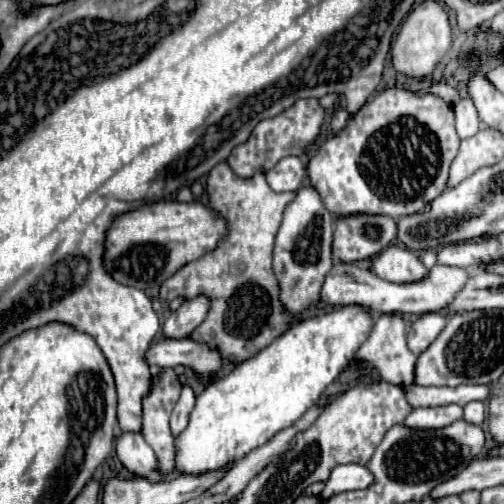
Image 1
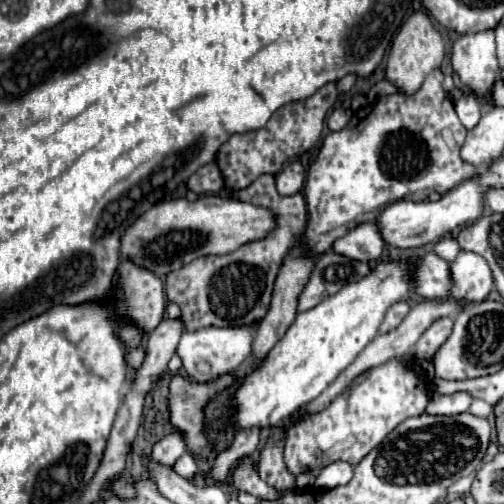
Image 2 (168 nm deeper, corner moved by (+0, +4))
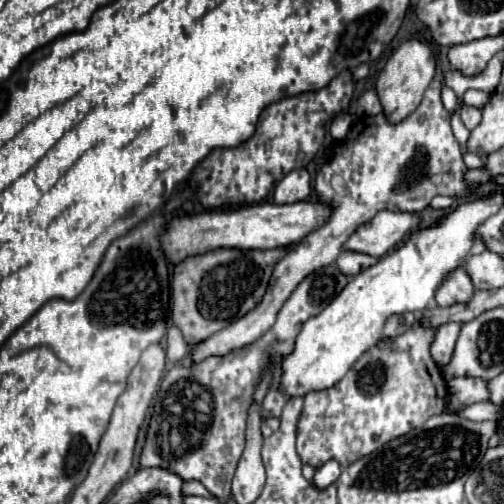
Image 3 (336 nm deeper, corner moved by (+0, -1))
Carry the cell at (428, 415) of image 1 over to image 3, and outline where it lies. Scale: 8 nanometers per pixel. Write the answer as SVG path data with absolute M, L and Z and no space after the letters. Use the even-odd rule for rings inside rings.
M452 378L448 382L450 390L450 410L464 408L474 402L488 400L488 380L484 378Z

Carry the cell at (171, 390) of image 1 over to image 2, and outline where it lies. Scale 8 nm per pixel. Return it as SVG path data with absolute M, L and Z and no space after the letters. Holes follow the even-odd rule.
M186 451L178 461L176 461L176 465L172 465L174 467L174 471L180 475L180 477L186 477L186 479L190 479L190 477L194 477L194 473L196 473L196 461L194 461L194 457Z

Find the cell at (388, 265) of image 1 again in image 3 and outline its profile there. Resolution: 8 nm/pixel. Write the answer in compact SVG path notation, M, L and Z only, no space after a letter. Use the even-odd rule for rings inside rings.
M458 268L456 272L452 272L440 286L440 290L436 292L436 302L438 306L452 306L452 304L460 304L460 302L468 302L474 294L474 284L470 280L470 276L466 274L464 268Z

